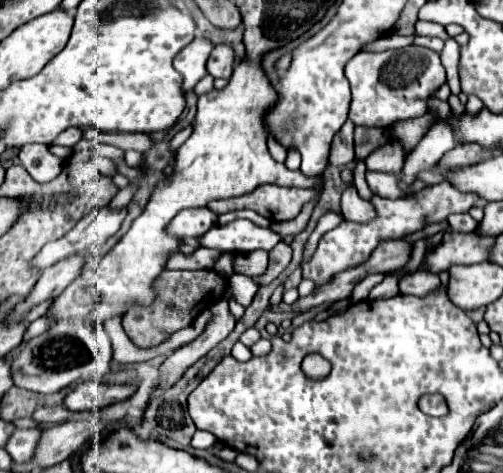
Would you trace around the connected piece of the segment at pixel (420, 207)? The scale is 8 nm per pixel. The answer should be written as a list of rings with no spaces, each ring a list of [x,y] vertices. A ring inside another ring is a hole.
[[[442,182],[442,184],[424,188],[416,192],[416,196],[408,196],[406,200],[386,200],[386,198],[374,196],[370,202],[376,206],[378,216],[366,224],[342,220],[334,230],[326,232],[320,238],[318,250],[312,256],[312,260],[308,264],[302,264],[304,278],[314,280],[314,284],[324,284],[326,280],[330,280],[330,276],[334,276],[334,272],[340,272],[342,268],[348,268],[366,260],[366,256],[370,256],[370,252],[376,248],[378,242],[412,234],[424,228],[424,222],[442,222],[454,212],[468,212],[480,202],[480,198],[474,192],[460,192],[450,182]]]

